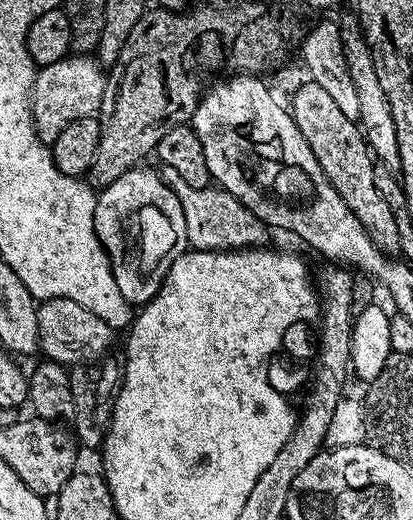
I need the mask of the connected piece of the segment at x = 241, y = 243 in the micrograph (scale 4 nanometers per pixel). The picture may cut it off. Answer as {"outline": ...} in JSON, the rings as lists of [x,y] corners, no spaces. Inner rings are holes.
{"outline":[[[162,166],[161,176],[182,204],[186,216],[186,232],[189,247],[195,251],[239,251],[241,248],[258,248],[269,243],[268,225],[262,223],[249,208],[235,196],[219,186],[194,187],[186,184],[175,169]]]}

